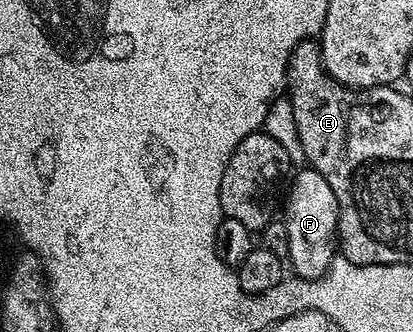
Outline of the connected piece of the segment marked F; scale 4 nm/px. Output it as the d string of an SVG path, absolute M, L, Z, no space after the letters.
M308 166L302 167L298 172L301 173L294 178L293 185L290 188L288 185L287 195L283 200L283 219L287 226L287 246L289 247L287 264L290 269L293 267L292 275L294 277L302 280L318 280L327 271L329 264L335 257L335 245L338 243L339 202L335 198L335 193L331 191L327 178L323 178L323 174L319 174L315 169Z

